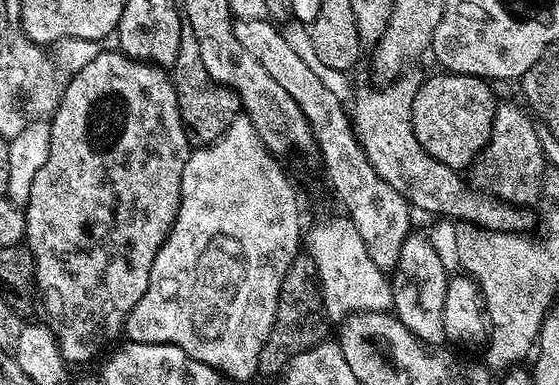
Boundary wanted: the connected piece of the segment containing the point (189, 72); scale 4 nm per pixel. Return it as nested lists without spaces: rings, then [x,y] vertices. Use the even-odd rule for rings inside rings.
[[[188,24],[182,25],[179,36],[179,53],[175,55],[175,64],[171,67],[173,87],[177,93],[177,103],[181,113],[181,123],[190,147],[200,148],[218,142],[227,132],[239,110],[237,93],[223,84],[219,84],[203,68],[203,56],[199,56],[199,40],[191,32]]]

